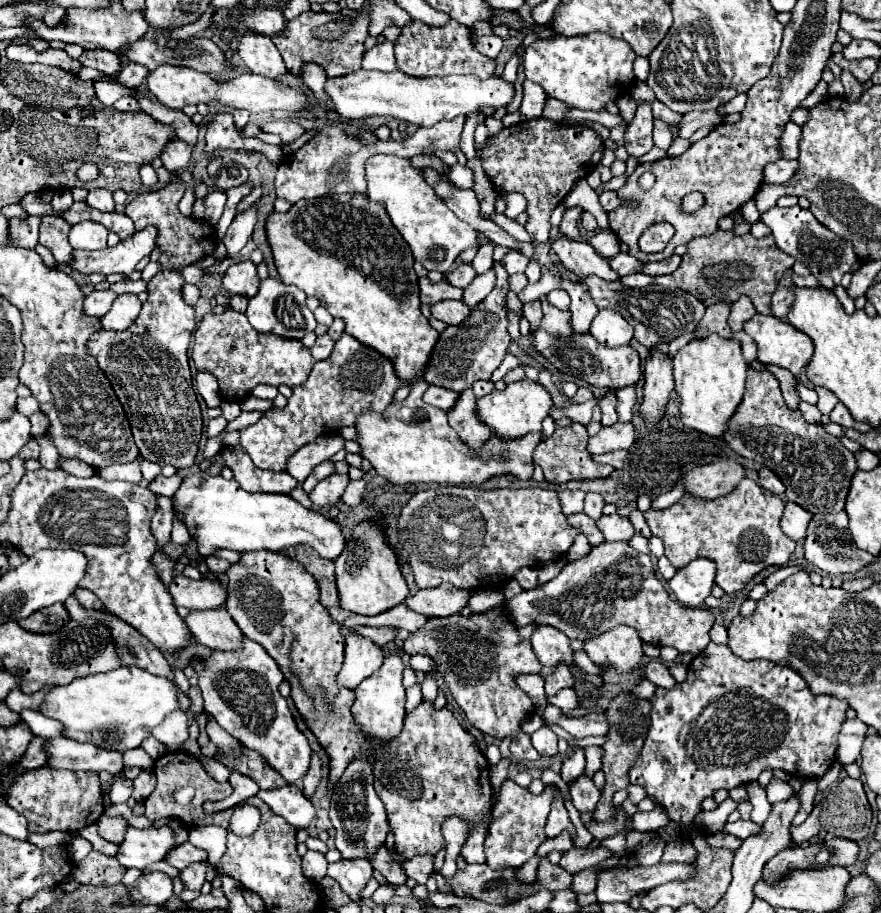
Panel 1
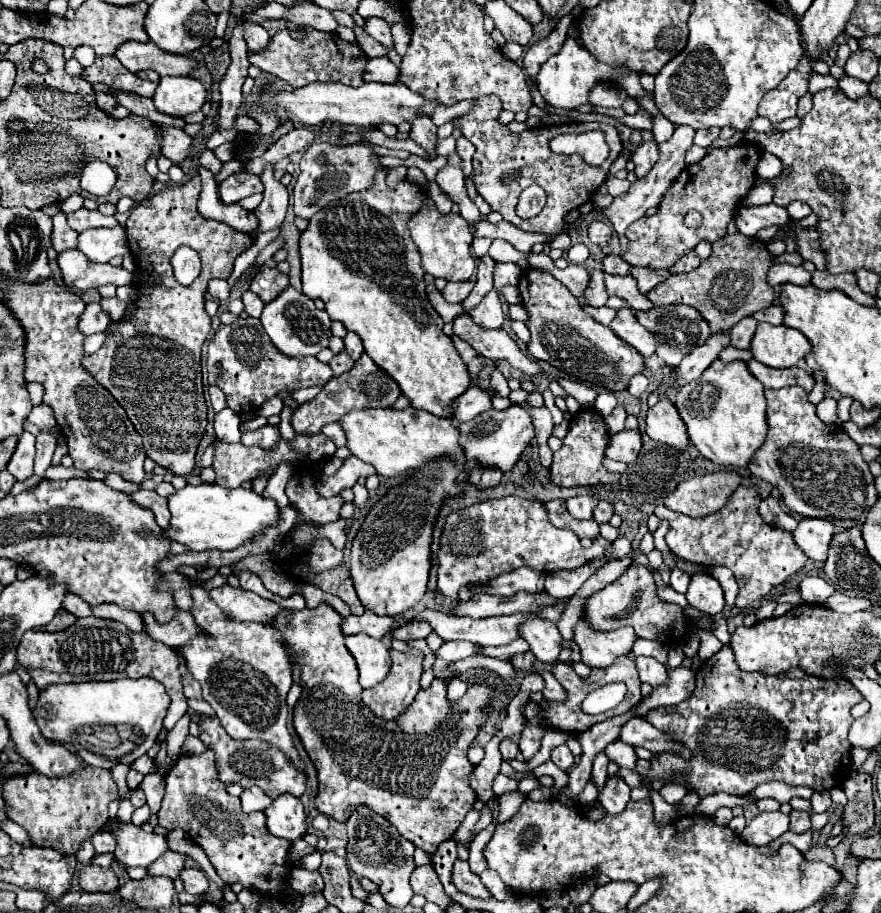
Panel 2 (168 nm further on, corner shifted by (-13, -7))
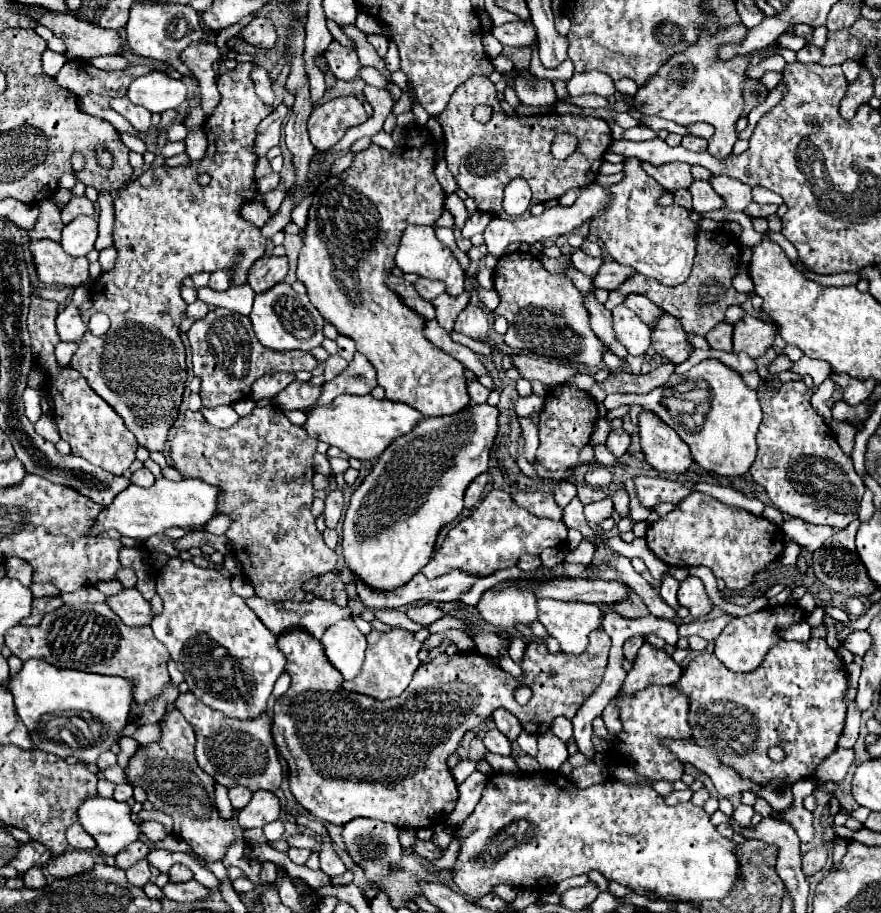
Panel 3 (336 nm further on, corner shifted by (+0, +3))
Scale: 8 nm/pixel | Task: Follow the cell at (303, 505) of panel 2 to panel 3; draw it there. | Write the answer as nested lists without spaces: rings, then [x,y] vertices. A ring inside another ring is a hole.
[[[274,405],[256,407],[234,427],[224,431],[208,425],[200,411],[188,409],[176,421],[176,435],[170,445],[174,467],[182,471],[184,477],[198,477],[222,489],[218,513],[228,513],[234,517],[230,529],[226,531],[228,539],[232,541],[232,553],[242,563],[242,571],[256,589],[256,595],[268,601],[302,601],[306,595],[302,585],[316,575],[334,571],[336,567],[338,555],[324,543],[312,515],[312,455],[317,445],[318,437],[310,437],[300,425],[290,423],[284,411]]]

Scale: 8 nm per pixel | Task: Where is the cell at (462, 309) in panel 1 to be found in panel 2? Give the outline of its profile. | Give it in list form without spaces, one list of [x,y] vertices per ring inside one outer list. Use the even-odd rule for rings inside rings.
[[[461,313],[453,321],[453,329],[455,329],[455,335],[461,337],[463,341],[467,341],[479,355],[483,355],[487,359],[493,359],[493,361],[495,359],[497,361],[505,359],[505,361],[509,361],[509,365],[513,369],[525,373],[529,379],[535,379],[535,377],[543,375],[543,369],[519,351],[519,347],[507,335],[507,331],[503,331],[503,329],[485,331],[481,327],[477,327],[467,313]]]

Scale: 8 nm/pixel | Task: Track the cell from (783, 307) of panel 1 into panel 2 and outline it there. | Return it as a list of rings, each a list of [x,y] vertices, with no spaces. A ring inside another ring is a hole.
[[[771,305],[765,311],[757,311],[757,315],[753,315],[757,321],[765,321],[771,325],[781,325],[783,323],[783,311],[781,305]]]

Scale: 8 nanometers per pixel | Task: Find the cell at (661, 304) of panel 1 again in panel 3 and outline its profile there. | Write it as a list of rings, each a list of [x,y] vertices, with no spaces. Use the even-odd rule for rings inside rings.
[[[662,313],[660,321],[656,321],[656,329],[652,329],[652,347],[658,355],[674,363],[682,363],[690,357],[686,331],[670,313]]]

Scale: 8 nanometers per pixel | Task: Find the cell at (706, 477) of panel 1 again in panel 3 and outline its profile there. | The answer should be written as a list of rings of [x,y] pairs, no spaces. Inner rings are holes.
[[[636,477],[634,483],[636,483],[636,495],[640,503],[646,507],[654,507],[664,501],[678,505],[694,489],[692,481],[678,481],[668,477]]]

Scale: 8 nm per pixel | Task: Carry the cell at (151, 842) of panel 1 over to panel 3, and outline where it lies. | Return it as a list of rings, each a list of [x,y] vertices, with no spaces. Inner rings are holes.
[[[88,797],[78,807],[78,821],[108,857],[116,857],[140,837],[140,825],[132,821],[130,807],[114,799]]]

